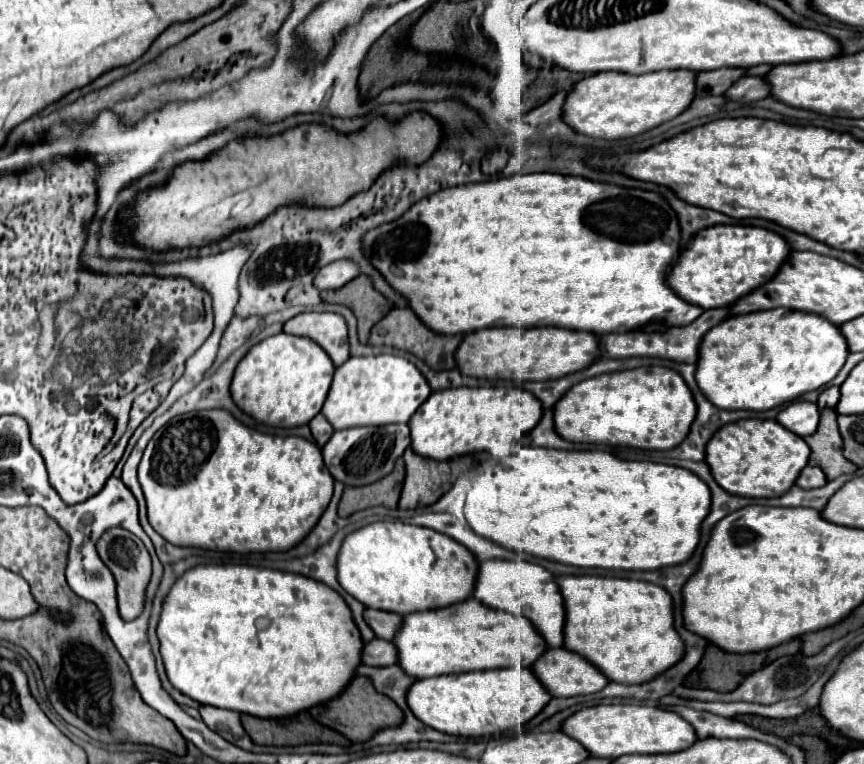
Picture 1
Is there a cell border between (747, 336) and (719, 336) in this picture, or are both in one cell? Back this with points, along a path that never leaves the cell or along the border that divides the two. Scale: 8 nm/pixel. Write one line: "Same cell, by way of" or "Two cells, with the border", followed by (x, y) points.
Same cell, by way of (733, 335)

